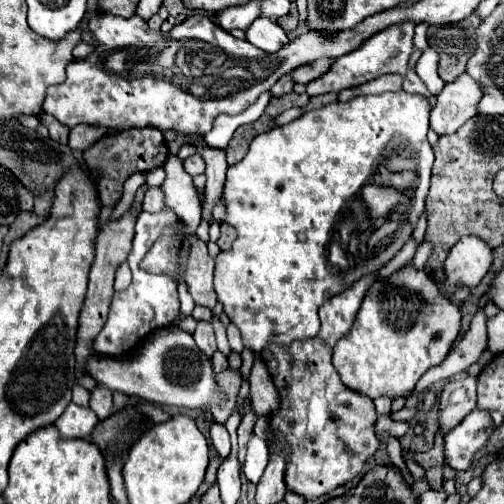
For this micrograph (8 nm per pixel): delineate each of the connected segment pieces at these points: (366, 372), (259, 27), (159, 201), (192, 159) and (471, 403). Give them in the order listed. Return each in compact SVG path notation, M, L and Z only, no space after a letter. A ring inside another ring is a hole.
M404 266L396 270L392 276L388 276L382 282L374 282L368 294L364 296L364 302L360 306L360 312L352 324L352 328L336 342L334 346L334 356L332 364L338 370L342 382L354 390L364 392L372 400L386 394L390 398L398 396L408 396L420 376L432 368L438 366L446 360L452 342L456 340L460 332L460 320L462 320L462 310L458 304L454 304L444 292L440 290L438 282L434 280L432 272L428 268L414 268L414 266Z
M256 18L252 26L246 30L246 40L268 54L288 44L286 32L274 20L268 20L268 18Z
M152 186L146 190L144 194L144 210L148 212L158 212L164 208L164 190L162 186Z
M199 154L192 155L184 160L184 168L190 176L196 176L196 174L202 174L204 172L204 166L206 166L204 160Z
M478 376L452 380L444 386L440 394L440 428L444 432L460 424L460 420L476 408L476 386Z

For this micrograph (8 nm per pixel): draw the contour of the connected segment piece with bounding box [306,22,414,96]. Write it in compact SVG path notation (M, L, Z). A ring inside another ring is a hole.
M412 22L398 24L398 26L392 26L392 28L386 28L384 32L374 34L354 52L336 58L326 74L308 82L306 84L306 94L308 96L318 96L318 94L326 94L326 92L340 92L344 88L370 82L370 80L374 80L382 74L402 74L404 76L406 70L408 70L408 60L410 60L412 50L414 50L412 36L414 36L414 24Z

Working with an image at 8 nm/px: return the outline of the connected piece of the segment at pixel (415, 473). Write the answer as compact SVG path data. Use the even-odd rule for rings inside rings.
M410 449L403 450L402 456L411 475L415 480L425 479L426 478L425 470L420 465L416 464L416 462L410 460L410 458L406 458L406 452L409 451Z

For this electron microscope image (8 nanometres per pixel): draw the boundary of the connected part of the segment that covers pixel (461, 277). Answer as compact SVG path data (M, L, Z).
M464 236L450 250L444 262L444 272L450 284L466 284L474 288L490 270L492 260L494 250L488 248L484 240L478 236Z

